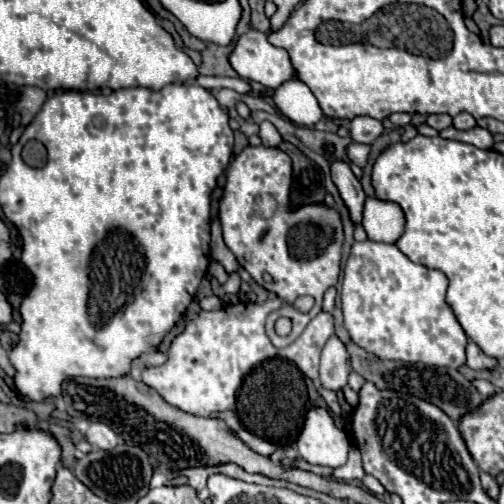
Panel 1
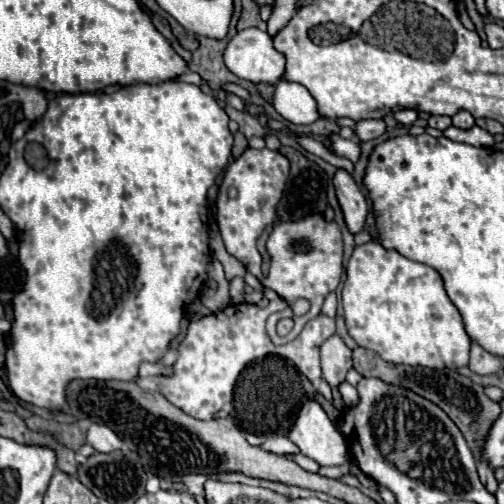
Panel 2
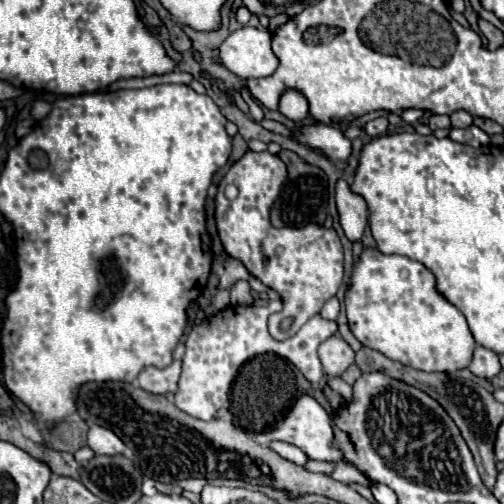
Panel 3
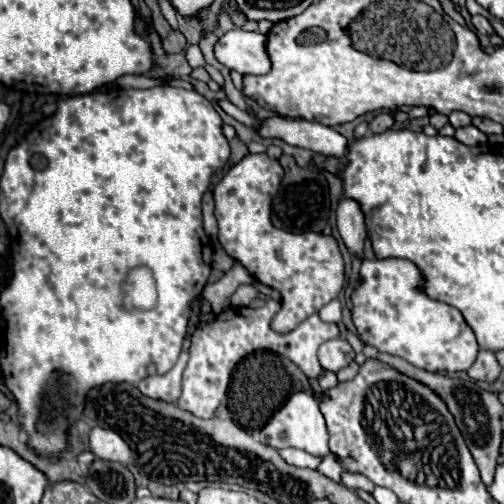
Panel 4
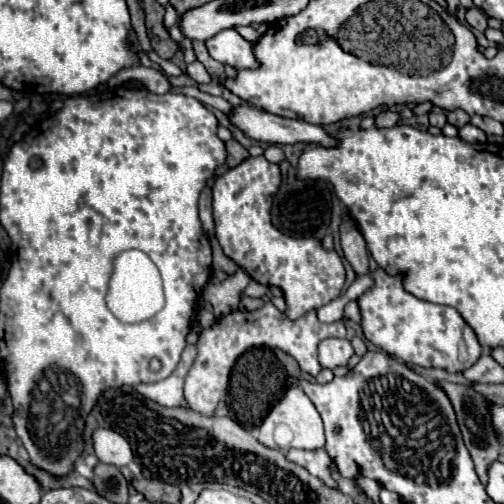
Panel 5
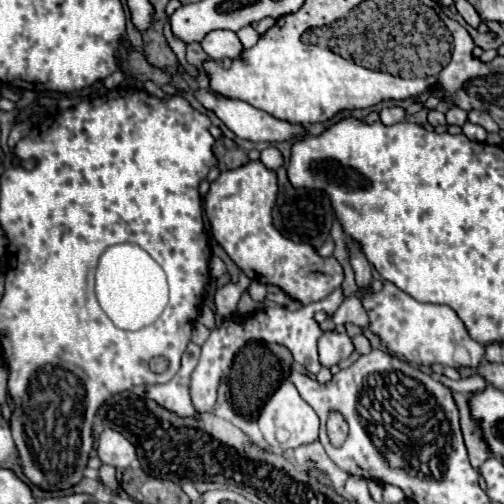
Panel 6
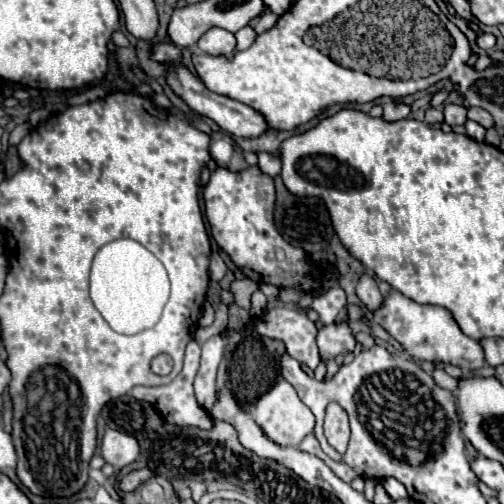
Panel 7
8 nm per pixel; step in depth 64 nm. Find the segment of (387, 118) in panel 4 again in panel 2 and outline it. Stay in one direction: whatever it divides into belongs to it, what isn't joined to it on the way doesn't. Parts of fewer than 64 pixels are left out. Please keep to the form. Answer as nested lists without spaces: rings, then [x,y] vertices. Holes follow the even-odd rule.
[[[360,120],[356,124],[356,136],[364,142],[364,140],[374,140],[380,134],[386,132],[386,124],[384,120]]]

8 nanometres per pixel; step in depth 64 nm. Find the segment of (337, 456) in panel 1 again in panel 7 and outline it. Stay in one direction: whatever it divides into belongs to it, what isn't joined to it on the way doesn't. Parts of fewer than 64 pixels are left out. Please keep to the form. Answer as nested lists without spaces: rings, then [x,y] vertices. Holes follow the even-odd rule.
[[[278,380],[264,396],[258,398],[254,404],[254,418],[266,436],[282,446],[298,446],[302,438],[314,430],[314,416],[310,408],[302,404],[296,390],[286,380]]]

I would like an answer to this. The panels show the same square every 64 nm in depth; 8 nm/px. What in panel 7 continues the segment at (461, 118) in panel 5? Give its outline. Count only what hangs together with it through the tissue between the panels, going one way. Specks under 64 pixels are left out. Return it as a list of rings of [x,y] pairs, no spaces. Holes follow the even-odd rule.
[[[446,104],[444,106],[444,122],[450,126],[464,124],[466,122],[466,108],[458,104]]]

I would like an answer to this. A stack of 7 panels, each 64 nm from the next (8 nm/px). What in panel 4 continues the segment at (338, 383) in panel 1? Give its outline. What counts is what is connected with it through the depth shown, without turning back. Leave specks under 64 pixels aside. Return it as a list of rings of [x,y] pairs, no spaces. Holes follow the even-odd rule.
[[[340,338],[340,340],[328,340],[324,342],[320,348],[318,348],[318,360],[320,360],[320,366],[324,370],[332,370],[332,372],[338,372],[340,368],[348,366],[352,360],[354,360],[354,350],[352,346],[348,344],[346,338]]]

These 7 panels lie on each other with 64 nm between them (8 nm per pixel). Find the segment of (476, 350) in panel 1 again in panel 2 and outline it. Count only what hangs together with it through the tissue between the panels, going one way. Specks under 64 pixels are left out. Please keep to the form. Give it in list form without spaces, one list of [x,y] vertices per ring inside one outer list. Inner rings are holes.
[[[472,344],[470,364],[468,364],[468,366],[470,366],[472,372],[486,376],[486,374],[496,374],[502,364],[500,364],[500,358],[498,358],[498,356],[486,352],[486,350],[484,350],[482,346],[478,346],[478,344]]]

